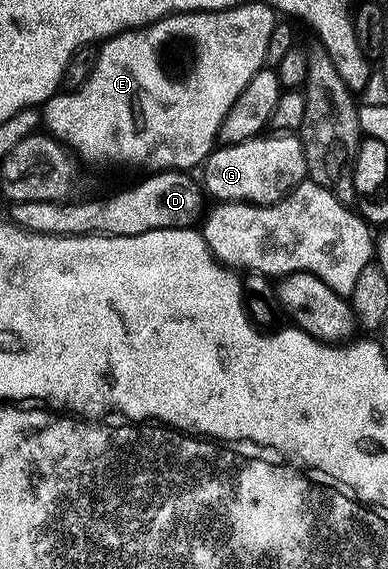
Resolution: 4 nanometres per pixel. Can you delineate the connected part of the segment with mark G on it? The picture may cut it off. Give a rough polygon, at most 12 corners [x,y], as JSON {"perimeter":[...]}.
{"perimeter":[[264,135],[201,166],[219,203],[276,205],[308,180],[303,142]]}

